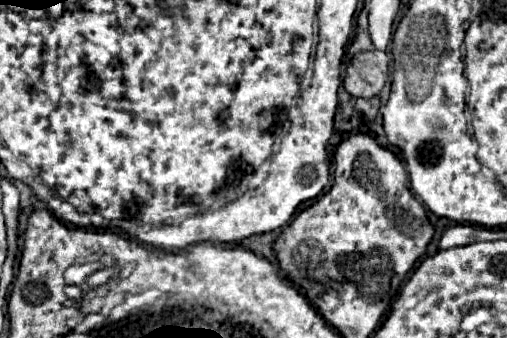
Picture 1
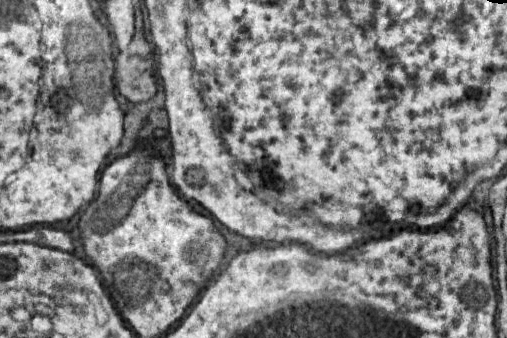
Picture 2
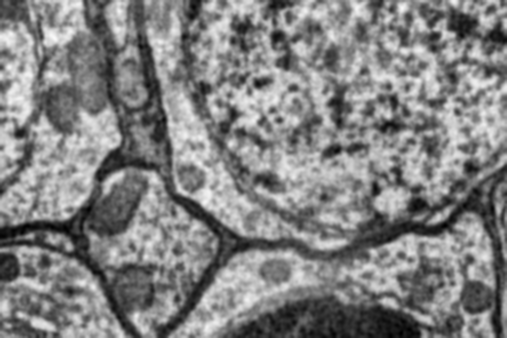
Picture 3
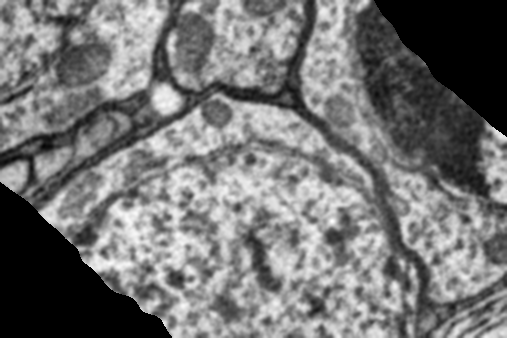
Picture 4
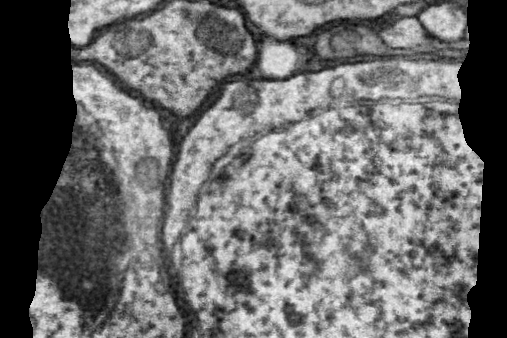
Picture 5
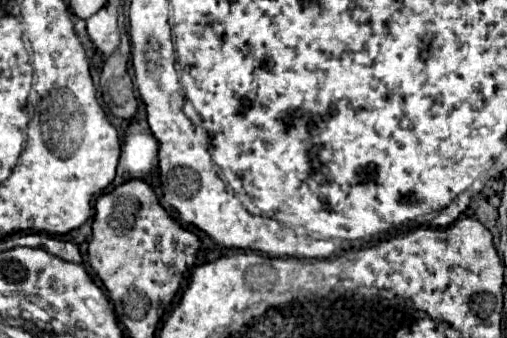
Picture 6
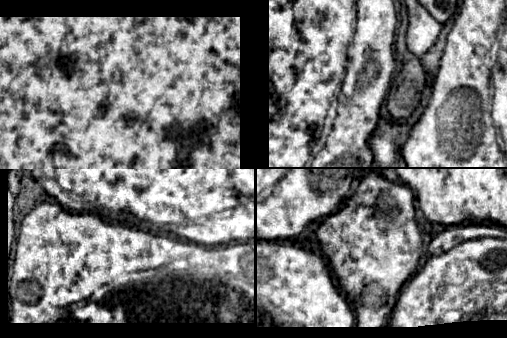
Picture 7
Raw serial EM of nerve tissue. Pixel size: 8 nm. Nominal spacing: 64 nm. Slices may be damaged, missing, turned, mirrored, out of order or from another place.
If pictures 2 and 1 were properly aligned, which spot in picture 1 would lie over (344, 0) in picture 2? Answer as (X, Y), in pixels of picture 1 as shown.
(162, 0)

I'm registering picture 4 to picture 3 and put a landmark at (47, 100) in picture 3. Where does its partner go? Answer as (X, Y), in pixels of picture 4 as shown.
(63, 62)

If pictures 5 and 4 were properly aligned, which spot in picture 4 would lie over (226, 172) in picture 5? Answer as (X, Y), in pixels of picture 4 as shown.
(276, 154)

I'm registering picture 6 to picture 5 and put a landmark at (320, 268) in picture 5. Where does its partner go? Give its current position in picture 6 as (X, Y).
(348, 97)

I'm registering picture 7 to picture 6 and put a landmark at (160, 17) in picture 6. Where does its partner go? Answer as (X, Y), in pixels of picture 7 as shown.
(361, 15)

